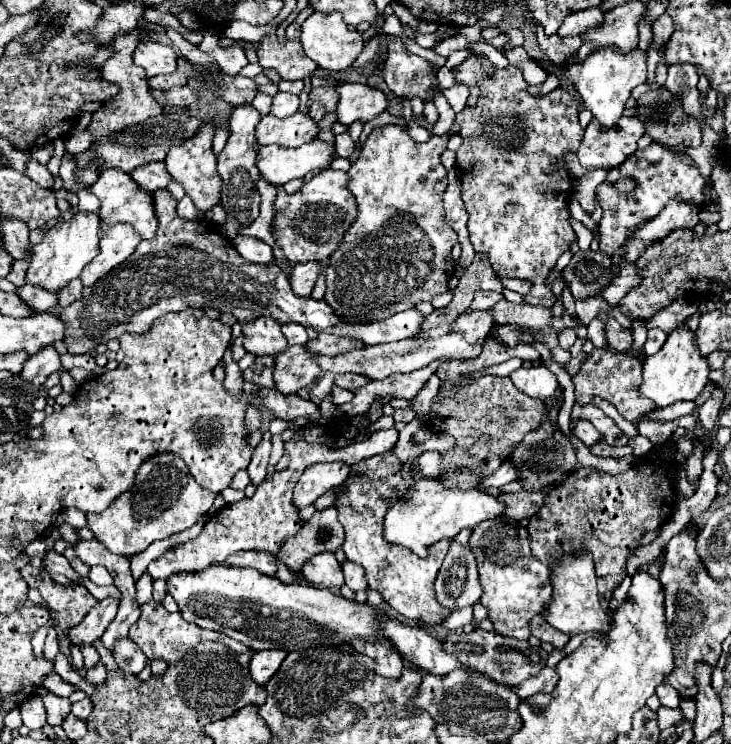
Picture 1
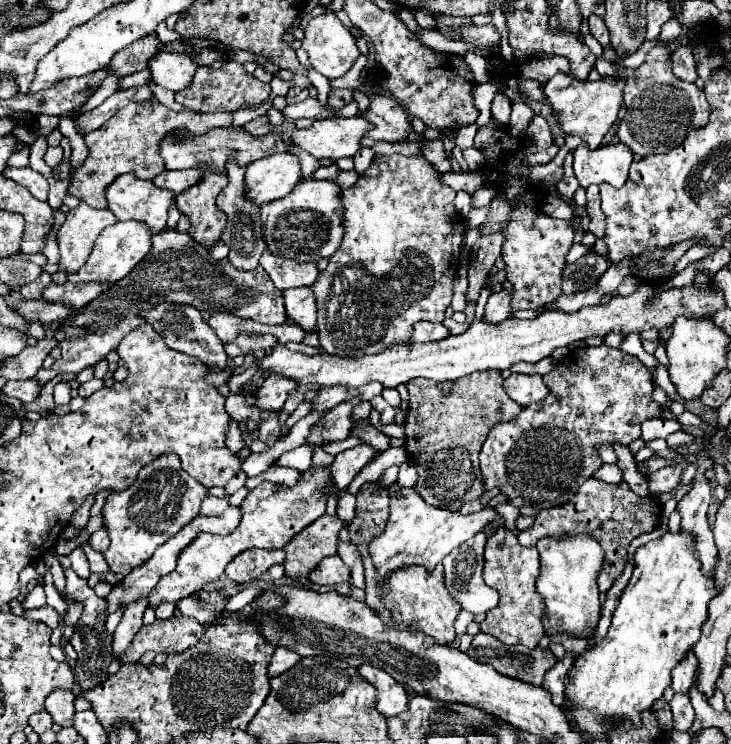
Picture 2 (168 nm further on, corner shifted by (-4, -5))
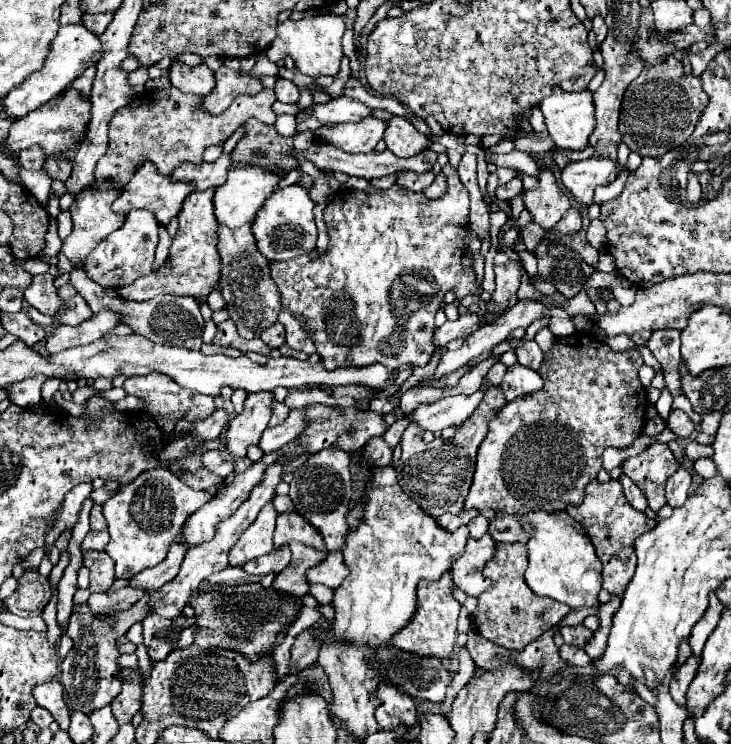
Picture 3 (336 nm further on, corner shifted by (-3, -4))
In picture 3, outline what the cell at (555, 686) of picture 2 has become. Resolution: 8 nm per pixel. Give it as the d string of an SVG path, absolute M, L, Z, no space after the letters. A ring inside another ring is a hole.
M563 645L561 649L561 657L573 665L573 667L587 667L589 665L589 655L585 653L585 649L579 649L579 647L573 647L573 645Z

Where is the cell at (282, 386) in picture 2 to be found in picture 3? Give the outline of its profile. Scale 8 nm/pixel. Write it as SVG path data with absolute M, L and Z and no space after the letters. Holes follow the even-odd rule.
M251 393L245 399L245 411L235 415L225 429L225 449L241 459L247 455L249 445L257 445L261 433L267 429L271 419L273 393Z

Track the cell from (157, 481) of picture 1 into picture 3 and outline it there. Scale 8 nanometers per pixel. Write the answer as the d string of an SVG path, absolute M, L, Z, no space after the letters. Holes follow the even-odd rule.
M167 469L143 471L135 481L121 487L119 493L103 505L107 531L111 535L105 551L115 561L115 577L131 579L139 571L159 565L167 557L171 541L183 529L189 515L201 509L209 499L211 495L207 491L187 487Z

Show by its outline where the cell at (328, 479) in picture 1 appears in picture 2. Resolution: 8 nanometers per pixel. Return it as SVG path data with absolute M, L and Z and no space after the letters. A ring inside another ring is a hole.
M358 444L356 448L350 448L346 452L340 452L336 456L336 460L332 462L332 476L334 476L334 486L338 492L346 490L346 486L352 482L352 478L362 470L362 466L366 466L374 454L378 454L378 450L366 446L366 444Z

